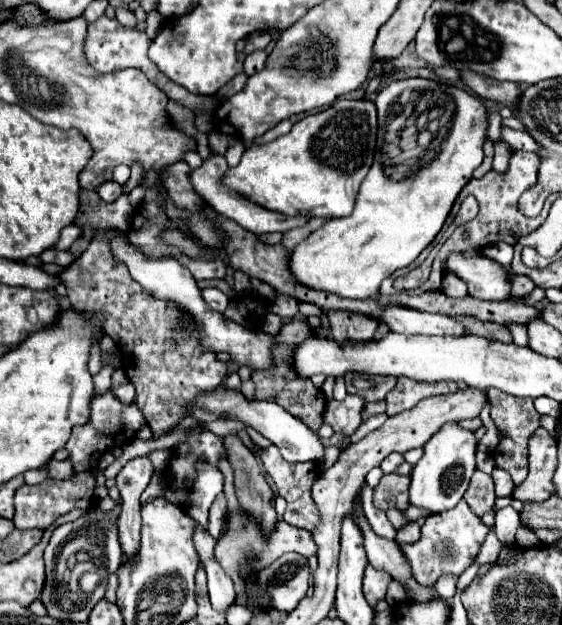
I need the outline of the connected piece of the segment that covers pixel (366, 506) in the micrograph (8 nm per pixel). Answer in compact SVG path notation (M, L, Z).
M365 486L363 488L363 510L365 510L365 516L369 520L369 526L373 528L373 532L377 536L395 536L395 528L389 524L385 512L377 510L373 506L373 500L371 500L371 486Z

